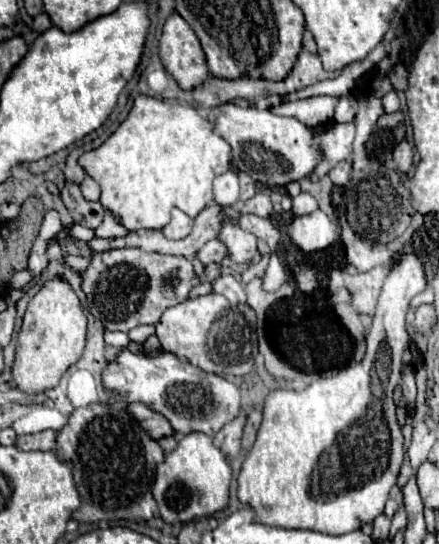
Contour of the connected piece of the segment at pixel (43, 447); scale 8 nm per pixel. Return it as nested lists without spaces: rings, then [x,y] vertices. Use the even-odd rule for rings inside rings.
[[[40,431],[34,435],[22,435],[22,437],[18,437],[16,445],[22,451],[54,451],[56,449],[56,433]]]

